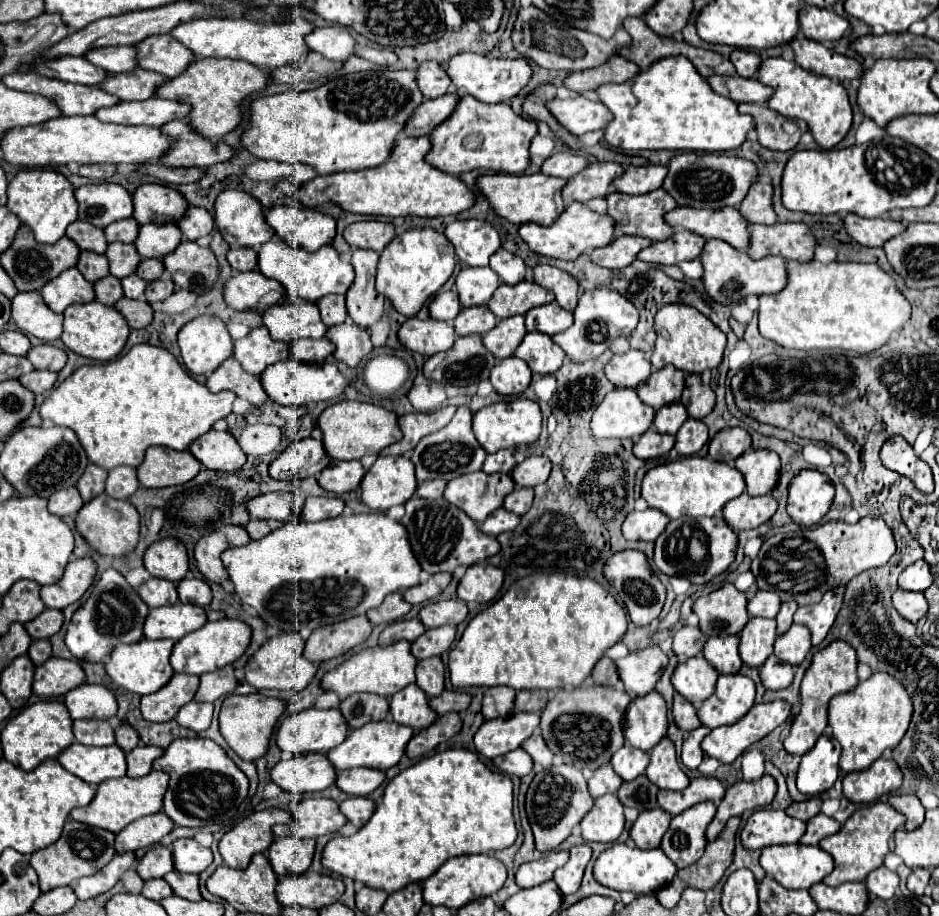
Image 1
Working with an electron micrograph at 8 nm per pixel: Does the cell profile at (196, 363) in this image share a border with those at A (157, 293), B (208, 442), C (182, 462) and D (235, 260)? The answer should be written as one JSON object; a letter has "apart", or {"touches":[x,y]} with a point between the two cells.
{"A":"apart","B":"apart","C":"apart","D":"apart"}

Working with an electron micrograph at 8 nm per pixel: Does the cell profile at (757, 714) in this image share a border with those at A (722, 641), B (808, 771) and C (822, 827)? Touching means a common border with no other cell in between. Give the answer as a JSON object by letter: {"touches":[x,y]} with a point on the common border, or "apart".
{"A":"apart","B":"apart","C":"apart"}

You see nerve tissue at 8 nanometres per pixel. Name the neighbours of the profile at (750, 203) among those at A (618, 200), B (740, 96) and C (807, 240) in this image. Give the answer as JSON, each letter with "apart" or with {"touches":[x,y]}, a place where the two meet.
{"A":"apart","B":"apart","C":{"touches":[764,224]}}

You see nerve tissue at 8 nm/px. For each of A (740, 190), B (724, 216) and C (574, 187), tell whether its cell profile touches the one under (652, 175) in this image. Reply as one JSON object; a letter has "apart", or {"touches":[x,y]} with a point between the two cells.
{"A":{"touches":[666,176]},"B":"apart","C":{"touches":[619,177]}}

